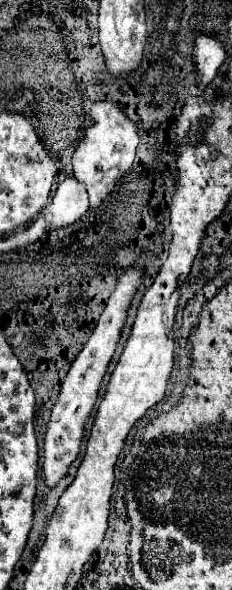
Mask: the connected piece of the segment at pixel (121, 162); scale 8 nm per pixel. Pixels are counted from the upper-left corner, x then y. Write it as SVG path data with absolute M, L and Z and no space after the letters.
M107 99L95 101L89 109L93 125L85 129L83 141L77 145L73 153L73 175L85 183L91 207L97 207L109 191L115 187L115 181L125 175L135 159L135 149L139 145L139 135L135 123L123 113L123 109Z

